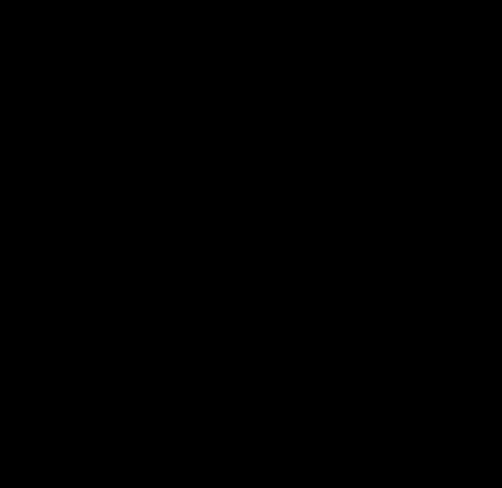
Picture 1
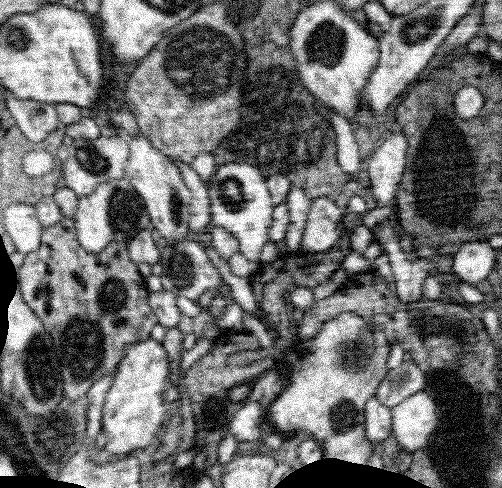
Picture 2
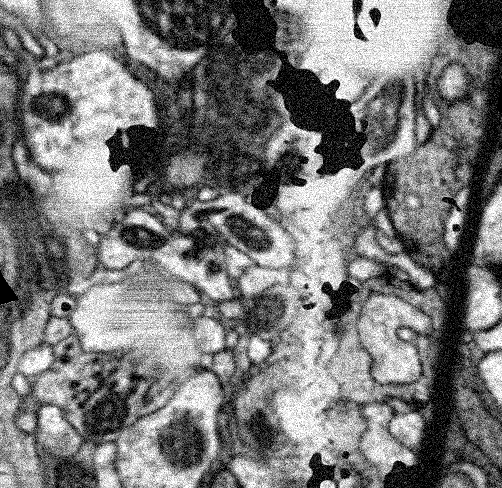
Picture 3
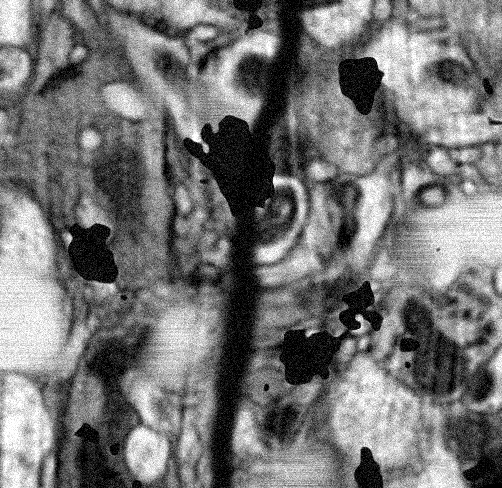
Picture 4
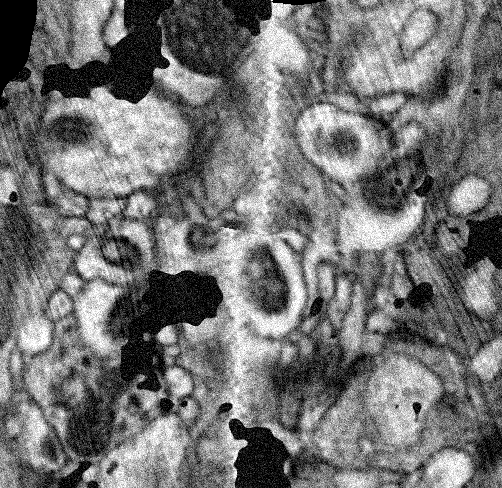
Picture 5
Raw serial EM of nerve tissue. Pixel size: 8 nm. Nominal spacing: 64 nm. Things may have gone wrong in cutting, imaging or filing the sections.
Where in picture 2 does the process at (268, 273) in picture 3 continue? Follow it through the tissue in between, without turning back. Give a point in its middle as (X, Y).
(223, 243)

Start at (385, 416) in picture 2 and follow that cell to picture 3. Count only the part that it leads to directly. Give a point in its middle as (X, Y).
(407, 427)

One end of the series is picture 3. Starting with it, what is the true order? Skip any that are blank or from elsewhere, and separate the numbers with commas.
3, 5, 4, 2

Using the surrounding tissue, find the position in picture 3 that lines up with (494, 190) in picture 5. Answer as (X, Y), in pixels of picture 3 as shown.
(480, 70)

